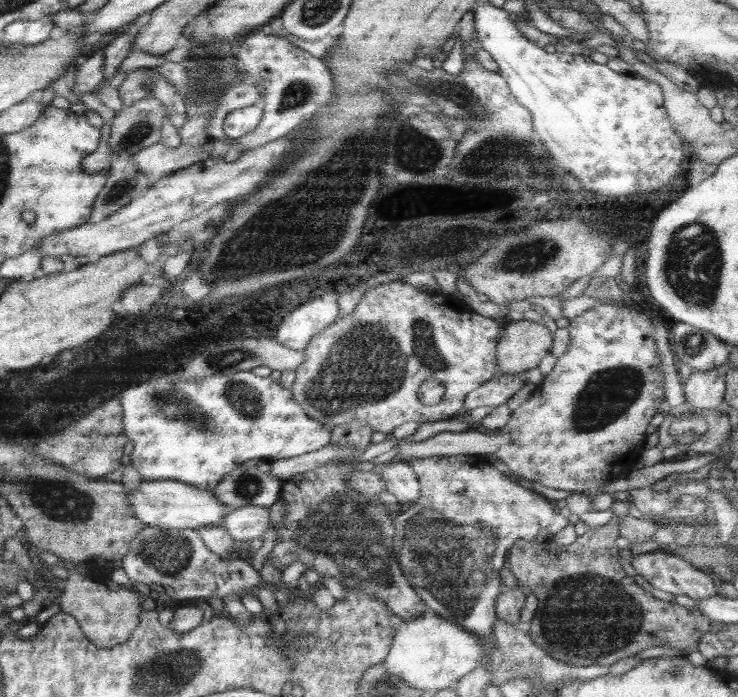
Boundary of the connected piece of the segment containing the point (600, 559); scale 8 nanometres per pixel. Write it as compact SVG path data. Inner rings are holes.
M614 500L609 510L611 518L605 525L587 529L577 535L571 545L561 548L557 558L567 570L575 568L595 568L601 566L601 572L595 572L599 580L593 582L563 582L563 580L541 580L541 566L533 566L533 576L525 570L525 562L539 562L539 542L515 541L507 552L506 565L516 578L518 586L527 586L537 598L535 615L529 622L528 636L548 656L558 662L579 668L589 664L601 664L609 667L619 658L628 658L650 647L667 647L679 651L692 648L699 638L711 632L711 623L697 609L687 609L671 601L656 599L641 589L633 577L627 576L619 565L619 548L615 540L619 538L617 526L619 520L627 516L629 504Z

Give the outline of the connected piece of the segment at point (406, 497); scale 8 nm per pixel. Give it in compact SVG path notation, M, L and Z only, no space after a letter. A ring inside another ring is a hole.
M394 459L376 468L385 491L395 497L397 507L402 508L419 498L419 486L415 473L405 460Z

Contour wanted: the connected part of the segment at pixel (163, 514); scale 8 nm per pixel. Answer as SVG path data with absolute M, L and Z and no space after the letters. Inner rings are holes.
M142 479L135 490L127 492L127 501L133 517L144 526L153 526L161 530L199 530L207 526L220 526L219 522L225 516L223 503L206 489L193 485L168 480Z

